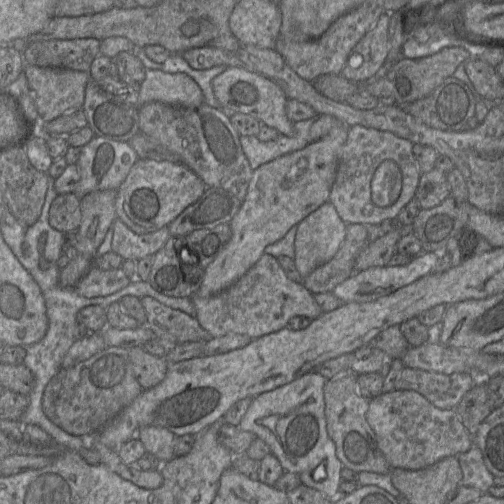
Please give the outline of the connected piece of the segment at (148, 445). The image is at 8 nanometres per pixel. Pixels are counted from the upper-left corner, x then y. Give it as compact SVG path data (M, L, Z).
M145 426L139 429L136 437L144 444L146 452L155 455L162 463L177 457L175 455L177 436L166 428Z

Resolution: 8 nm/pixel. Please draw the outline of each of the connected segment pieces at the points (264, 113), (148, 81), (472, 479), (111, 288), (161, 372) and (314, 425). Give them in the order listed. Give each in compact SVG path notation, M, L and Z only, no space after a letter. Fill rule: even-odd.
M227 67L224 72L212 80L214 95L227 114L248 113L262 124L275 128L280 134L292 137L295 134L294 123L286 113L288 97L273 80L243 67Z
M146 68L145 79L139 87L137 106L142 107L149 102L195 108L205 100L200 86L188 74Z
M474 437L470 449L464 453L457 455L457 458L462 470L461 485L478 489L482 493L487 493L489 488L494 485L495 476L487 469L483 460L482 453L479 447L474 443Z
M92 266L78 282L75 290L86 298L111 295L129 285L131 279L119 269L101 270Z
M142 346L129 348L128 354L134 376L143 389L152 388L163 381L169 366L165 358L146 352Z
M309 371L292 382L273 390L261 393L253 398L250 407L237 426L242 431L253 432L270 447L271 453L280 461L286 472L299 476L303 485L314 488L328 499L336 499L341 482L341 470L344 465L336 455L336 445L327 433L325 417L324 386L327 379L321 374ZM318 465L324 465L326 476L321 481L315 481L312 473Z

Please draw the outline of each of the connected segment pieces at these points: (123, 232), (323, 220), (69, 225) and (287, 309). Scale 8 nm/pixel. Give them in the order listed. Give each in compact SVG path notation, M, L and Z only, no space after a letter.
M119 218L114 220L112 227L114 228L112 251L123 260L139 261L148 256L153 257L171 236L167 226L152 233L137 234Z
M329 201L298 224L293 261L302 279L336 255L345 239L346 226Z
M74 192L58 194L50 207L50 226L65 234L78 230L81 221L81 199Z
M263 254L255 265L227 289L207 298L191 296L196 318L211 337L227 334L243 334L256 339L287 327L295 316L311 320L322 313L314 295L303 285L287 277L276 257Z

